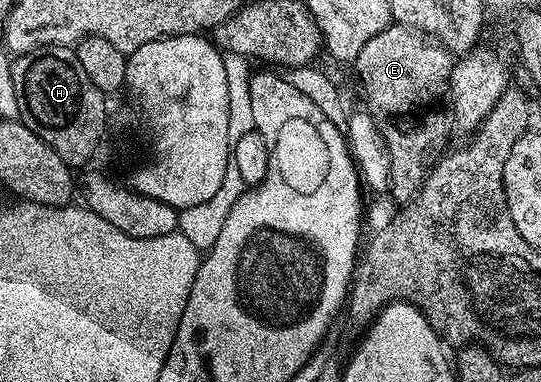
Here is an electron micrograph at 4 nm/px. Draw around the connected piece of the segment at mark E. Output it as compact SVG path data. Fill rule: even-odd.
M392 23L382 29L365 47L361 47L361 55L353 63L353 69L359 76L359 85L363 88L363 101L365 112L377 123L381 135L385 139L385 147L389 151L389 163L391 164L391 188L390 196L395 196L403 203L411 203L418 198L423 181L426 179L433 162L440 156L443 144L447 141L447 135L453 131L453 121L450 116L439 113L427 113L431 109L431 103L442 94L446 94L451 84L451 72L456 63L456 58L444 45L428 37L427 34L411 29L407 25Z

